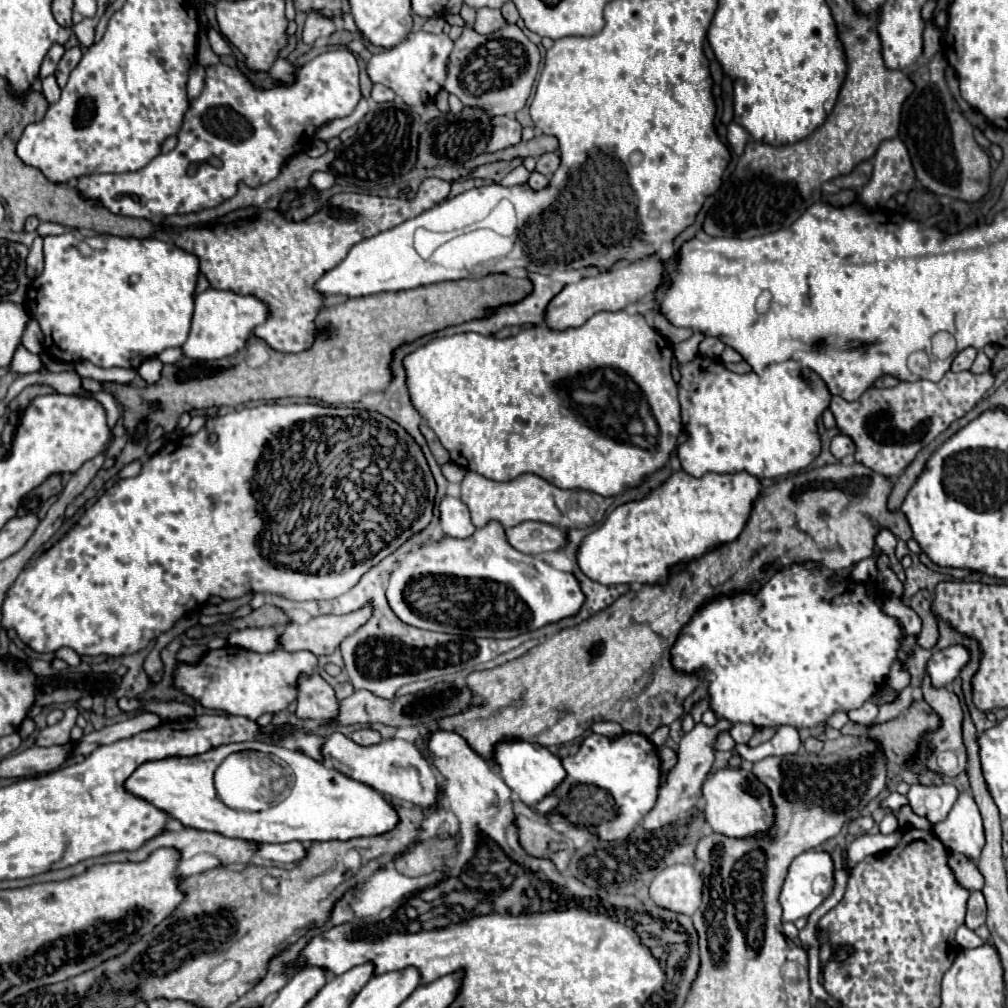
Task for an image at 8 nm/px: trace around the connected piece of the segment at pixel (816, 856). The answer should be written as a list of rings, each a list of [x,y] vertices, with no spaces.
[[[804,851],[798,855],[786,875],[780,893],[782,905],[782,921],[796,921],[800,917],[808,917],[830,893],[834,887],[834,859],[826,851]]]

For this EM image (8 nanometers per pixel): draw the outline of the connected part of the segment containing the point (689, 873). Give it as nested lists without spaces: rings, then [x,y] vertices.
[[[672,865],[650,883],[650,899],[662,909],[690,917],[702,901],[702,879],[692,865]]]

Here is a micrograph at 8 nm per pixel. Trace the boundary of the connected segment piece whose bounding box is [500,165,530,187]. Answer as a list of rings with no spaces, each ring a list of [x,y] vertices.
[[[518,165],[516,169],[512,169],[500,183],[504,185],[504,187],[512,187],[512,185],[520,185],[520,183],[526,183],[528,181],[528,177],[530,177],[530,171],[526,171],[524,169],[524,165]]]

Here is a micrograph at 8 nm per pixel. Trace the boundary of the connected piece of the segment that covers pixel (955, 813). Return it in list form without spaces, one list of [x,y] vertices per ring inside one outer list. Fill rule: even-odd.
[[[960,793],[950,815],[932,829],[950,853],[962,853],[970,861],[978,861],[984,845],[984,829],[982,817],[970,793]]]

